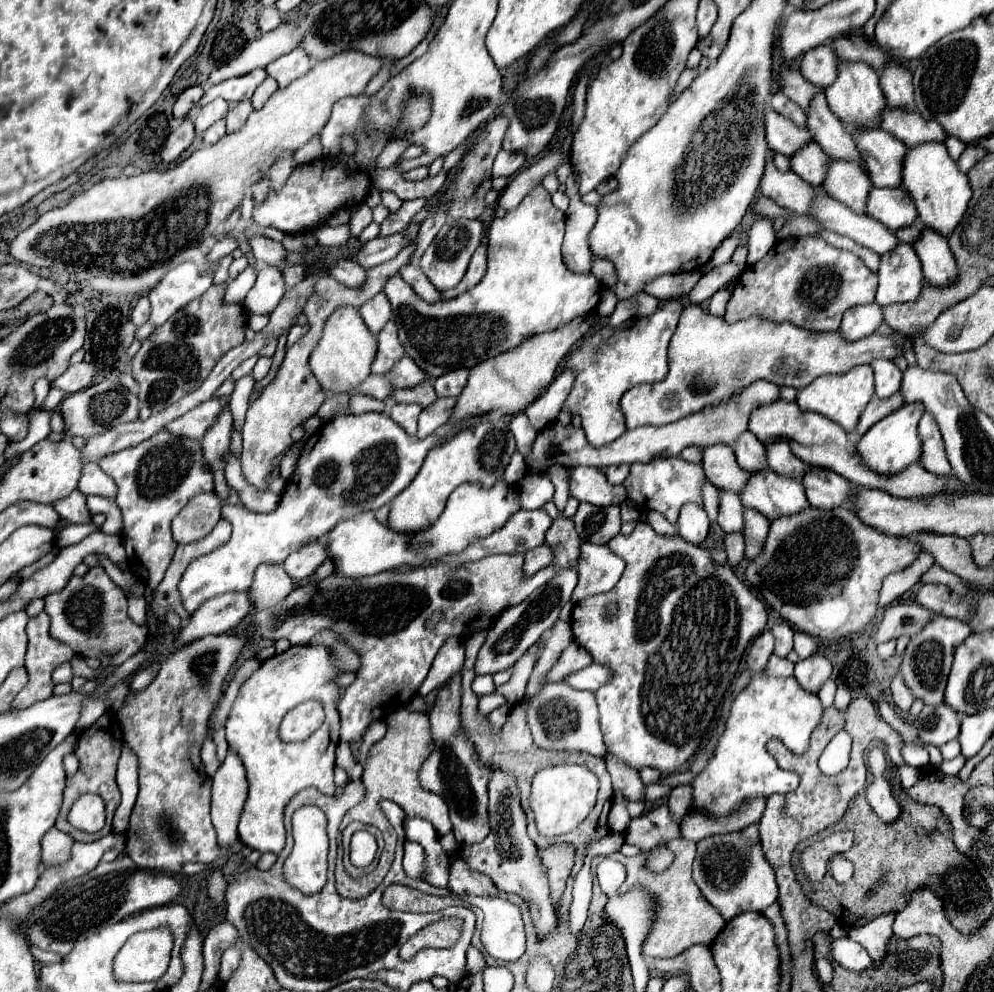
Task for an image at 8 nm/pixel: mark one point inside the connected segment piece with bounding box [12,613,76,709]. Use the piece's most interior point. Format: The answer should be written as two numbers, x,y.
44,654

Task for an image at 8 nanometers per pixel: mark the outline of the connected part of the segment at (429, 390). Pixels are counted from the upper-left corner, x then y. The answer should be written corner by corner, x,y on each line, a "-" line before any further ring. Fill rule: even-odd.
424,381
412,389
396,389
392,393
392,401
396,403
418,403
422,407
428,407
436,401
436,393
434,393
434,387
430,381

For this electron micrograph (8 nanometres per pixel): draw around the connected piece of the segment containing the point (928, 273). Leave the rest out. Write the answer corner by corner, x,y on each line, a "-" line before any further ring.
924,229
914,249
922,261
922,271
930,285
950,285
950,281
958,277
958,267
954,265
954,255
950,253
946,237

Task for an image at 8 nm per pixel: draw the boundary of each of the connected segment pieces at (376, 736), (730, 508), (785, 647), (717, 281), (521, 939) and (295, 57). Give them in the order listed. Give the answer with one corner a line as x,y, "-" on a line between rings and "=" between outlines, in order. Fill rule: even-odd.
382,719
370,725
370,729
366,731
366,735
364,735
364,739
362,739
362,745
360,745
360,757
358,757
360,763
364,763
364,757
368,757
368,749
370,749
376,741
380,741
380,739
384,737
384,733
386,733
386,723
384,723
=
720,493
718,525
726,533
742,533
742,511
746,511
746,507
740,503
740,497
736,493
=
780,623
780,625
772,627
772,633
776,637
776,649
774,649
774,653
778,657
786,657
792,651
792,635
794,635
792,627
788,623
=
728,263
708,275
702,275
702,279
696,283
696,287
688,293
688,301
690,303
702,303
706,299
710,299
718,289
722,289
726,283
734,281
740,273
740,265
734,265
734,263
=
468,897
468,903
480,907
484,917
490,917
484,921
482,933
492,933
492,957
498,961
520,959
526,945
520,909
500,897
498,901
490,901
490,897
-
494,917
498,917
498,921
=
296,47
294,51
278,57
276,61
272,61
268,67
266,67
266,73
278,81
278,87
284,89
286,85
290,85
294,79
306,75
312,67
312,59
306,57
304,49

